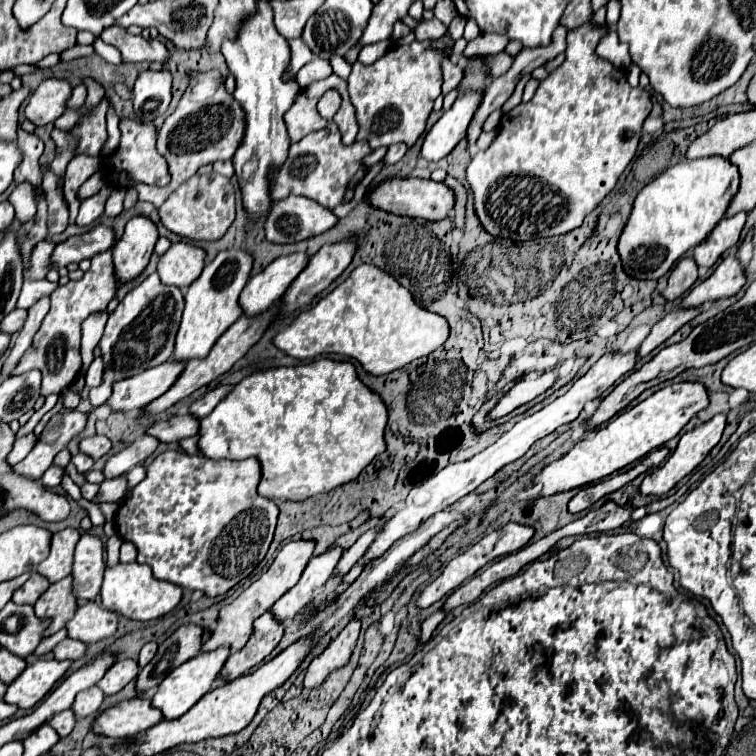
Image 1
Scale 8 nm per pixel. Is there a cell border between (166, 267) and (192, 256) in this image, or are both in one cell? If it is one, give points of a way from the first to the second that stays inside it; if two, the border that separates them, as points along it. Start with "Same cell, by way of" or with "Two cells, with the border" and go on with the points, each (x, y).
Same cell, by way of (176, 256)

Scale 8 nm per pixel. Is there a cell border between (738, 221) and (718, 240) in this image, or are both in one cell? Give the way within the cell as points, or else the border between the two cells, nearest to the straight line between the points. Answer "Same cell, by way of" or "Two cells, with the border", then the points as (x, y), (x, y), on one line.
Same cell, by way of (728, 230)

